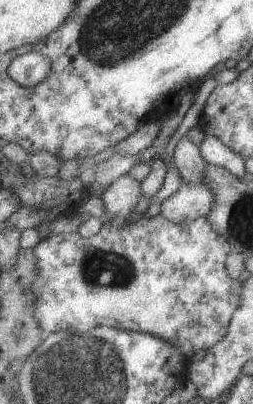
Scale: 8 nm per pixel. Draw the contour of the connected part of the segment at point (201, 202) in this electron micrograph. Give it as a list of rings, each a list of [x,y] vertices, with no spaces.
[[[183,181],[175,194],[162,201],[162,215],[177,224],[208,218],[215,201],[215,193],[207,183],[188,184]]]

